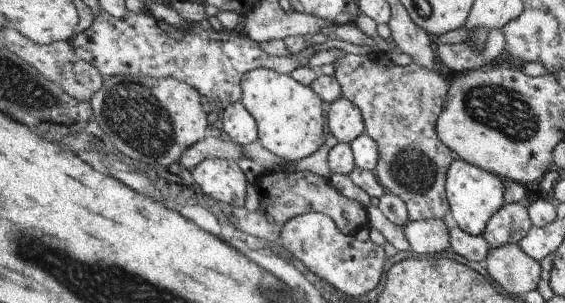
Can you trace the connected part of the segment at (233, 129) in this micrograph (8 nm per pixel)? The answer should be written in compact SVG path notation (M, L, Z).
M241 101L228 104L223 111L222 119L225 133L235 143L244 146L258 141L259 128L256 119L253 119Z

